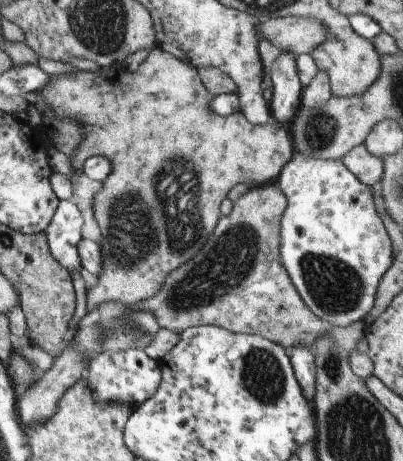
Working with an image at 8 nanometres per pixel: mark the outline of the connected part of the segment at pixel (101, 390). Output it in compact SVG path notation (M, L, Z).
M139 347L129 350L101 352L89 361L85 382L93 402L123 402L136 408L153 396L159 386L161 372L158 361L151 360Z

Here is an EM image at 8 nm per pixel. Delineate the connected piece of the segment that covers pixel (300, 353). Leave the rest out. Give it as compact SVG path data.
M295 346L295 348L291 348L290 352L290 363L293 367L295 380L297 380L299 388L301 388L303 398L307 400L307 404L313 409L313 399L315 398L315 372L312 352L307 346Z

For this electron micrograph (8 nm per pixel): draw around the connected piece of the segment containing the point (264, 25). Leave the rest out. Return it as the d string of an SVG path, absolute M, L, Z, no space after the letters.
M305 16L264 19L255 26L255 32L259 41L269 40L278 51L289 52L295 57L309 54L327 40L327 28Z

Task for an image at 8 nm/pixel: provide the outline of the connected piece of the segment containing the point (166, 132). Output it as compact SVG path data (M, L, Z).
M156 47L149 50L147 58L138 64L135 72L129 72L129 70L121 68L120 65L112 65L101 66L93 72L76 70L75 73L49 75L49 84L30 97L32 101L37 100L37 98L43 98L45 104L49 106L49 110L57 118L63 118L63 120L69 118L79 122L79 126L83 126L81 128L83 138L81 138L81 142L79 142L79 146L73 154L73 160L83 162L85 158L99 154L99 156L103 156L111 162L111 174L103 180L101 190L95 192L92 198L93 218L99 227L99 232L101 232L101 242L98 245L99 252L101 252L101 274L99 274L95 286L91 290L87 290L87 293L84 293L83 311L87 313L91 310L97 310L103 302L119 302L119 304L130 306L151 298L159 290L159 286L163 284L167 274L171 274L175 268L179 268L181 264L191 260L205 246L205 242L209 240L209 236L213 232L215 223L219 220L221 201L226 198L229 190L237 182L249 182L255 187L255 182L257 182L257 186L260 186L274 181L294 153L289 130L278 126L274 121L265 122L265 124L251 124L251 122L247 122L239 109L237 112L229 114L229 116L213 114L207 108L207 104L209 104L209 100L213 98L213 95L203 86L197 71L185 62L177 60L175 56L171 56L171 54L167 54Z

